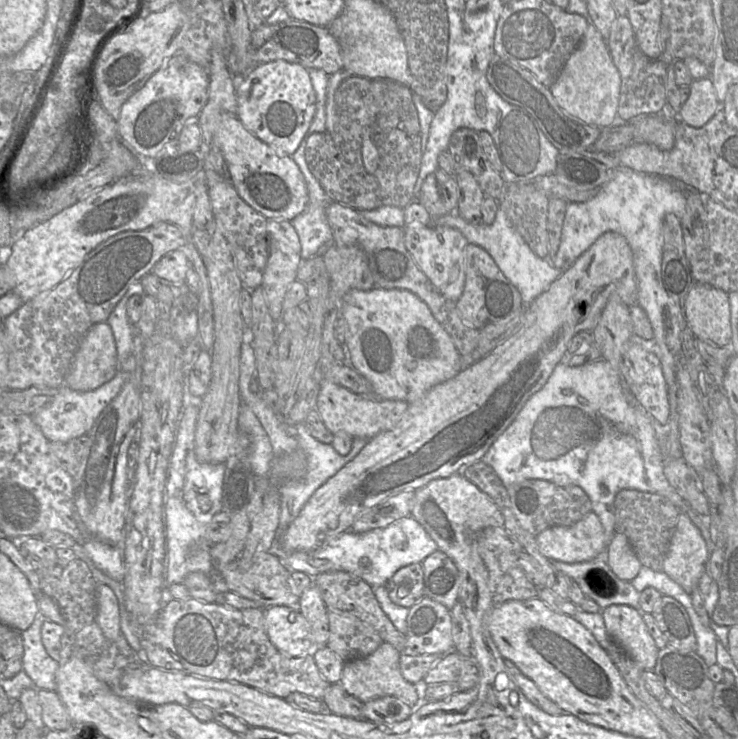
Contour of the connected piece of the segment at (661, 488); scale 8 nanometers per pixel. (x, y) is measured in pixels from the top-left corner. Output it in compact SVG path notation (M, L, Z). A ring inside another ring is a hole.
M605 359L586 363L580 366L571 366L563 362L558 363L551 373L546 384L535 394L533 394L524 404L516 418L507 427L507 429L495 440L481 461L493 468L495 473L499 476L502 483L507 489L510 489L515 483L525 479L535 478L547 480L556 483L560 486L576 485L581 487L587 494L591 501L592 511L599 517L605 534L607 536L607 543L615 534L615 509L614 499L616 494L623 489L635 489L644 492L659 494L668 498L674 505L681 509L682 513L687 513L692 510L689 504L685 502L671 487L664 475L664 458L661 454L655 429L653 427L653 416L646 411L641 405L631 404L625 394L625 386L619 373L614 370L610 363Z

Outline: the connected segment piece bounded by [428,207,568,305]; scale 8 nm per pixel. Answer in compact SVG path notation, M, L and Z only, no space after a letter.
M500 207L492 224L485 224L482 221L467 222L457 212L454 212L445 216L435 217L428 225L455 228L462 233L468 243L475 244L486 250L505 277L518 289L526 305L547 290L568 268L555 267L548 259L540 258L533 253Z

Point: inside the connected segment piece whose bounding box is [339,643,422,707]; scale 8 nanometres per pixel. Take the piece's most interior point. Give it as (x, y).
(377, 675)

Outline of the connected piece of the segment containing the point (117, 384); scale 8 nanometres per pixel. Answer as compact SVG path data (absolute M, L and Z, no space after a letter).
M119 370L113 379L93 391L81 392L63 385L59 388L56 397L49 404L35 411L31 418L49 442L67 444L70 440L85 435L92 428L98 416L118 395L127 381L129 376Z

